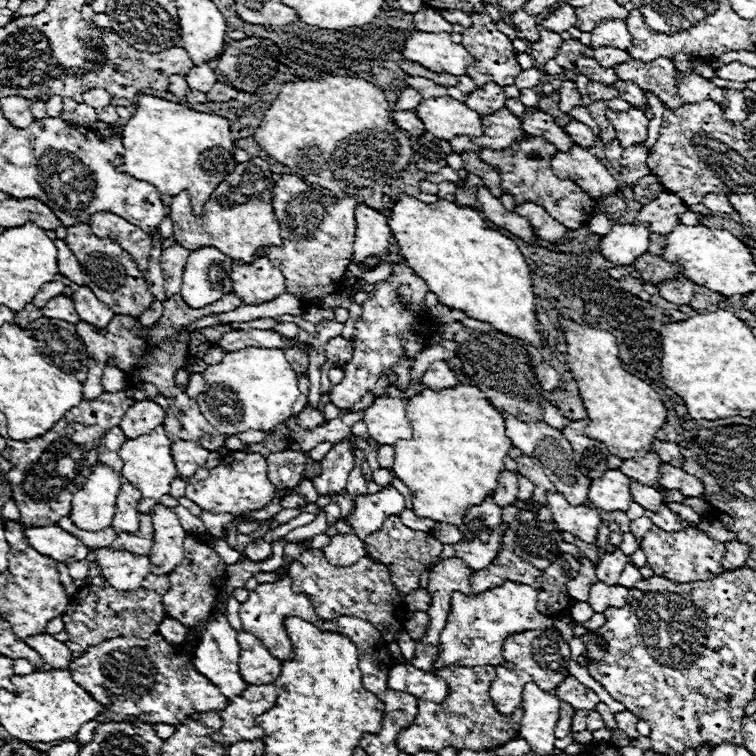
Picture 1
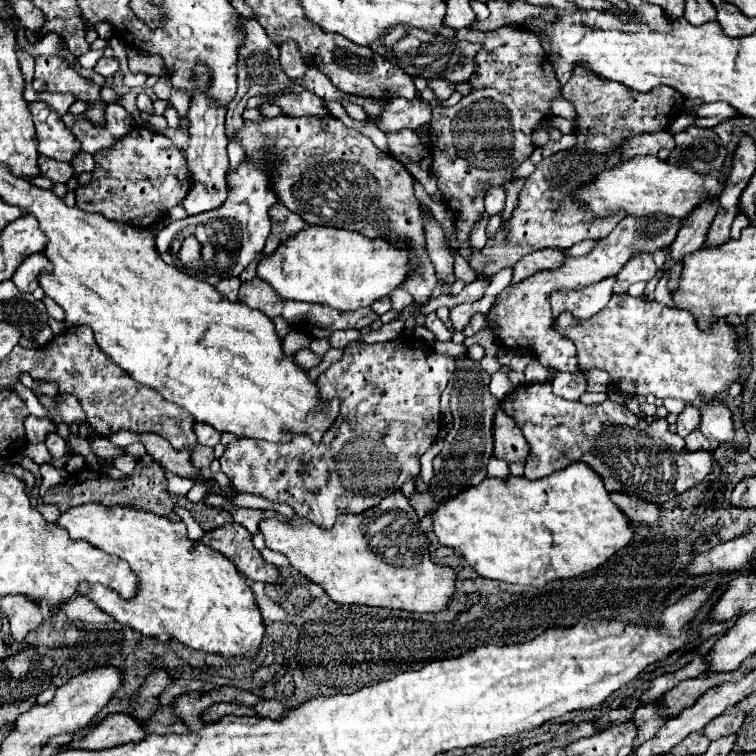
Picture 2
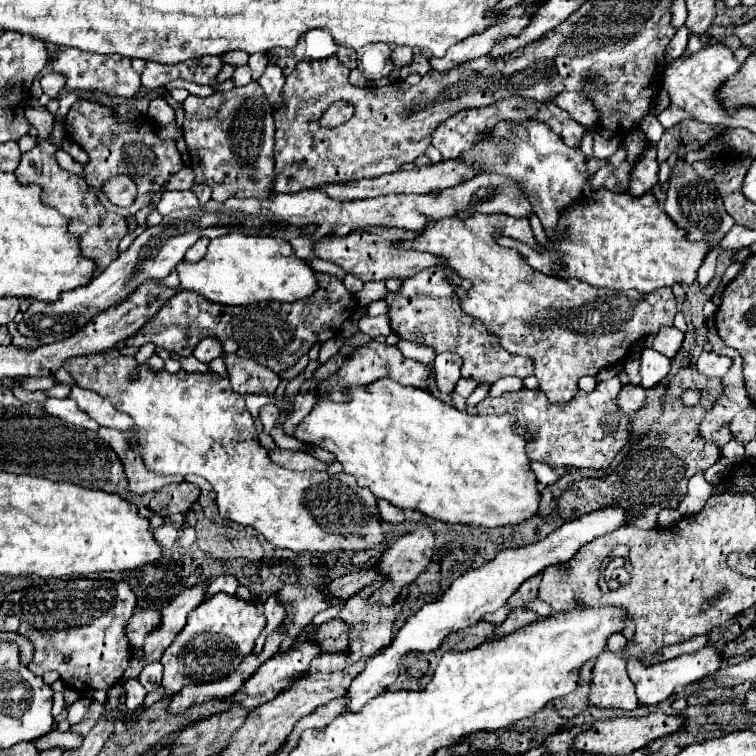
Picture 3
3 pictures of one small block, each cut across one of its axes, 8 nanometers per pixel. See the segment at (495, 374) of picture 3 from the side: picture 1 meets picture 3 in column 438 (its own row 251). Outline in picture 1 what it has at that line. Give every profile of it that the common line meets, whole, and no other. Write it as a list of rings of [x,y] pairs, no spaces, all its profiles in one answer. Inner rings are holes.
[[[284,174],[274,188],[272,206],[280,224],[280,234],[284,244],[266,248],[266,256],[280,268],[286,278],[286,292],[298,296],[306,306],[316,300],[334,294],[352,258],[354,244],[354,210],[358,206],[356,198],[334,198],[318,188],[306,184],[300,176]]]

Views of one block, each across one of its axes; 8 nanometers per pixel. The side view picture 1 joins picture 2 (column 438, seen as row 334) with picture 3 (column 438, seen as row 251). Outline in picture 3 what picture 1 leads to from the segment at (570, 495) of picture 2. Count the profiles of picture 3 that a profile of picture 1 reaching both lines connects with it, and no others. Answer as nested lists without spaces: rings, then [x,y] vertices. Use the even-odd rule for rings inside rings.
[[[390,378],[376,380],[368,386],[346,388],[344,394],[350,402],[334,402],[328,394],[320,394],[312,412],[296,426],[294,436],[332,452],[342,462],[344,472],[352,474],[376,498],[384,498],[398,508],[420,510],[448,524],[462,522],[484,528],[520,524],[538,510],[540,492],[536,488],[536,476],[528,466],[524,436],[512,428],[512,420],[516,420],[512,414],[472,416],[440,402],[422,388],[402,386]]]

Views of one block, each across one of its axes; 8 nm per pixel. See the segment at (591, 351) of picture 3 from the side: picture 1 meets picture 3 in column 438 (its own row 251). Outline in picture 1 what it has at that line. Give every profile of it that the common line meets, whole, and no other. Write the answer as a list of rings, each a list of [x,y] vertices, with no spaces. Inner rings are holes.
[[[252,158],[234,168],[234,172],[212,192],[210,200],[204,206],[204,216],[198,218],[192,214],[188,194],[180,192],[172,204],[168,216],[174,222],[174,238],[188,250],[202,246],[214,246],[232,260],[242,260],[250,264],[254,252],[268,246],[280,246],[280,224],[272,210],[272,188],[276,186],[278,176],[270,172],[268,162],[262,158]]]

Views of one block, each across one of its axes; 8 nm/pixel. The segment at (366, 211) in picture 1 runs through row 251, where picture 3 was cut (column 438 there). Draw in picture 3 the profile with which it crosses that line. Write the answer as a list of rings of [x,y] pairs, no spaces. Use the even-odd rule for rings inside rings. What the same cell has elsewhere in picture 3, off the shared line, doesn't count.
[[[454,352],[436,354],[436,358],[432,362],[432,372],[434,372],[436,386],[440,392],[450,394],[454,390],[458,378],[460,378],[460,366],[462,366],[462,360]]]

